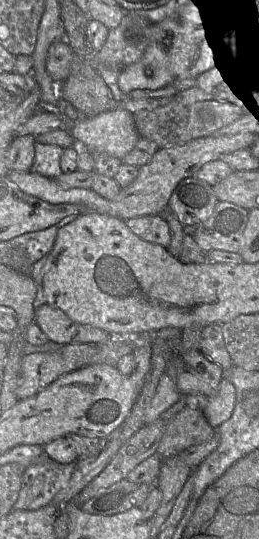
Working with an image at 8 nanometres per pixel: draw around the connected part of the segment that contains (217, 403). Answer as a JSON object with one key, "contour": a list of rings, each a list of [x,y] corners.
{"contour":[[[224,378],[217,393],[209,398],[203,411],[208,424],[217,430],[220,425],[230,419],[235,403],[235,388],[228,378]]]}

